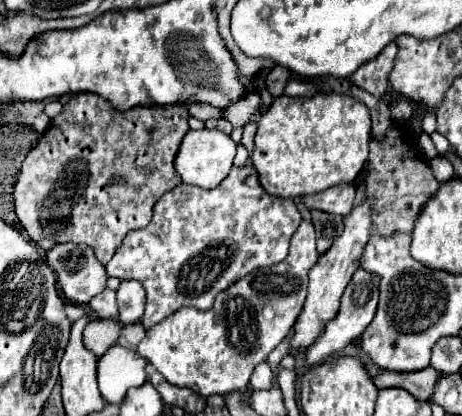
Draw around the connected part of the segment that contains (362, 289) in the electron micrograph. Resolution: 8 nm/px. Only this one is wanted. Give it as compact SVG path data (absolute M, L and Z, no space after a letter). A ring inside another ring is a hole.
M358 268L356 270L356 274L352 276L350 284L346 286L346 290L342 294L342 302L340 302L338 316L334 320L330 320L330 326L326 326L324 334L316 340L316 344L312 344L312 348L306 350L308 364L322 362L326 356L330 356L336 350L342 350L344 346L348 346L352 340L356 340L366 330L366 326L372 322L372 318L376 314L378 294L380 294L378 286L380 286L380 278L376 274L370 274L364 268Z

